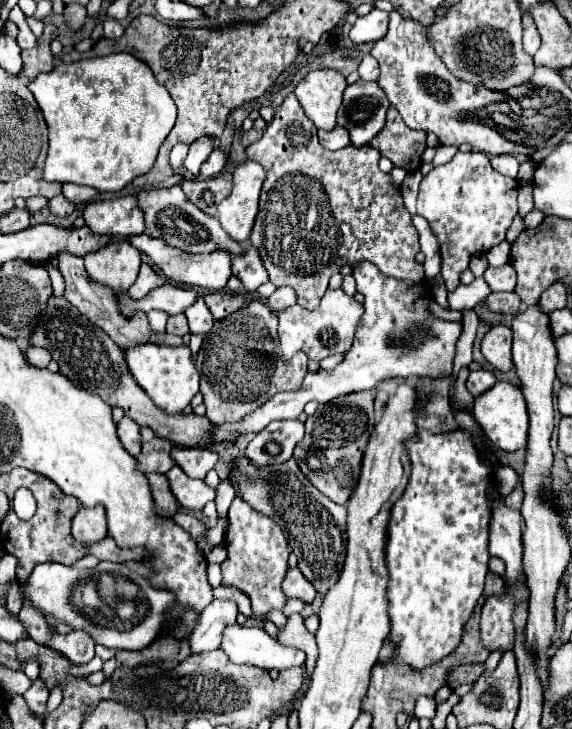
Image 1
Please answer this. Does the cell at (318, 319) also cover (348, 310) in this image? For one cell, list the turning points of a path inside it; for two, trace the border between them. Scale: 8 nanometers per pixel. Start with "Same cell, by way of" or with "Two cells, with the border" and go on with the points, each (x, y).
Same cell, by way of (332, 312)

